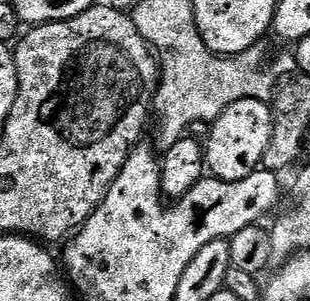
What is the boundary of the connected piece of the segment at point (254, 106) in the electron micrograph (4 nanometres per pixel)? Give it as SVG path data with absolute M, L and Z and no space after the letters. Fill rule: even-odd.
M239 99L239 103L231 103L223 115L219 115L208 126L209 138L204 138L205 163L208 172L220 181L238 181L247 179L247 175L257 172L262 168L265 152L273 138L273 110L270 102L259 99Z

